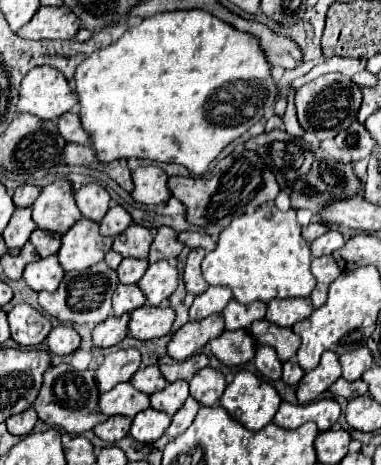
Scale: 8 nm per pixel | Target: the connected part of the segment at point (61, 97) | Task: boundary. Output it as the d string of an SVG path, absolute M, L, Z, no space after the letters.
M37 66L21 82L17 112L27 112L41 120L57 120L75 104L77 96L65 76L55 68Z

